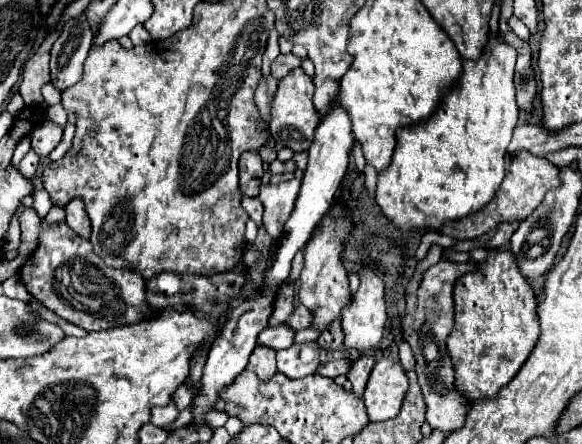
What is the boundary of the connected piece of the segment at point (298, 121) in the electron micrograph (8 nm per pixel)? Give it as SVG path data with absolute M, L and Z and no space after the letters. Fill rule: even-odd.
M303 68L291 70L283 80L279 80L279 88L275 94L275 102L271 106L271 136L277 140L277 146L291 148L293 152L309 150L313 142L313 132L319 124L319 112L313 104L313 78L303 72Z

